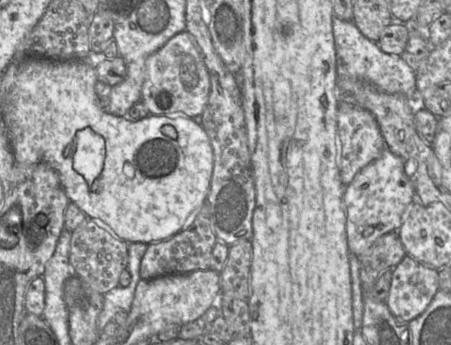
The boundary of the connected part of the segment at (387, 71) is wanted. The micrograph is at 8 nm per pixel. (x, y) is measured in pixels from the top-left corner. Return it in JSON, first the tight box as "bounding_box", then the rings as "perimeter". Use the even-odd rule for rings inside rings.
{"bounding_box":[333,17,416,102],"perimeter":[[[333,17],[333,35],[336,49],[336,66],[337,66],[337,90],[340,101],[354,102],[351,98],[352,83],[370,82],[379,90],[389,94],[399,93],[407,98],[412,98],[416,91],[416,73],[401,59],[400,56],[390,55],[383,52],[375,42],[366,38],[352,21],[344,21]]]}

